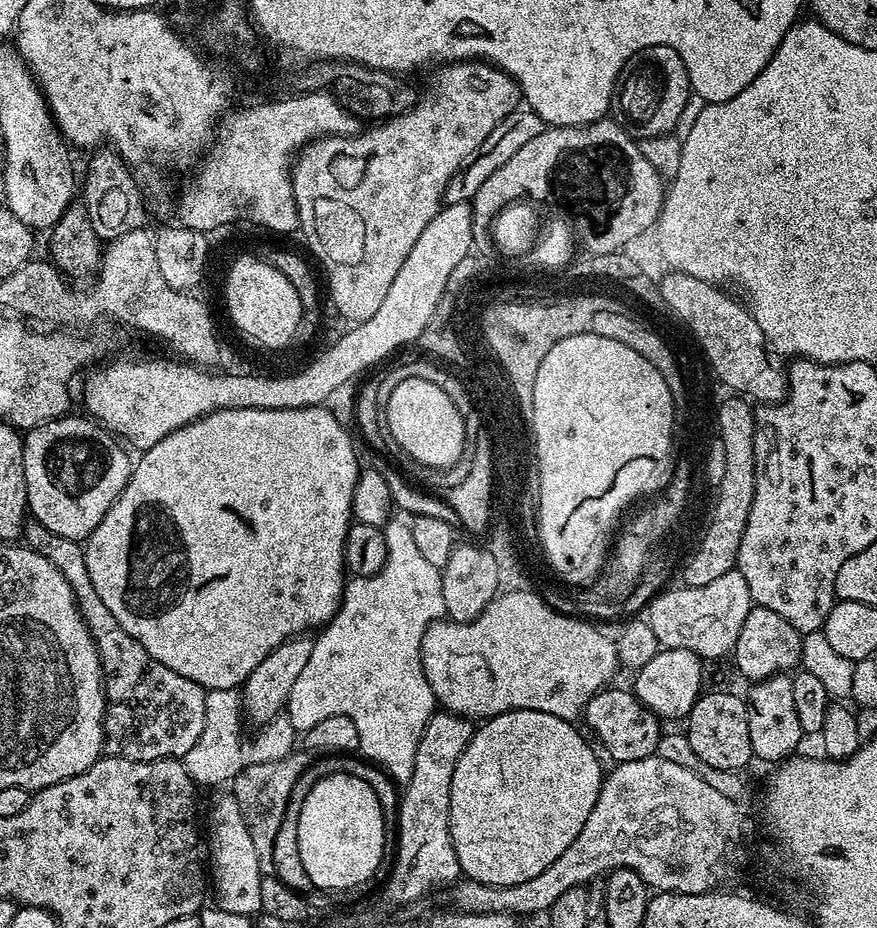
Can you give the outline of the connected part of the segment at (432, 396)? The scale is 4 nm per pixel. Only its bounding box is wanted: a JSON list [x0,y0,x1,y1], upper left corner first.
[386,374,464,464]

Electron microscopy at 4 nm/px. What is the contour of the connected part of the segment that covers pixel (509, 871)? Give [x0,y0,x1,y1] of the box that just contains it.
[448,710,606,886]

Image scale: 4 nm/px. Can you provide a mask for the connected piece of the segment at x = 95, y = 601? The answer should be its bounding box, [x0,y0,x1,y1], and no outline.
[22,518,208,760]

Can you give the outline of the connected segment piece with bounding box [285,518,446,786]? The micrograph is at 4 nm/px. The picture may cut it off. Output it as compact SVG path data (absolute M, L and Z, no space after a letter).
M393 518L384 525L383 530L387 544L386 565L382 566L382 570L378 574L353 577L345 583L339 610L336 611L334 618L317 633L311 648L309 661L306 662L306 665L302 666L302 671L298 674L293 689L290 690L290 698L287 699L285 713L291 723L293 731L300 734L308 732L311 727L316 726L325 718L350 717L351 721L354 722L354 726L357 727L359 753L366 760L387 772L388 776L396 781L397 785L403 786L408 784L414 772L414 761L415 755L418 752L418 744L421 742L422 734L429 724L429 719L435 715L438 706L436 696L433 690L430 689L430 684L425 678L424 668L421 665L421 642L425 636L425 630L428 629L433 621L443 619L446 610L442 593L441 569L431 565L419 552L418 546L415 545L411 523L405 519L402 521L399 518Z

